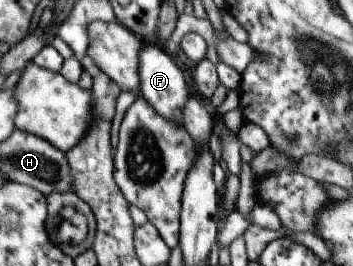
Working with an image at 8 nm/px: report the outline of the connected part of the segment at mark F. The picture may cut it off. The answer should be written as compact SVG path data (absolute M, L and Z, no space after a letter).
M142 41L137 60L139 94L153 106L155 112L160 116L174 119L181 124L181 108L188 98L182 73L160 44Z

